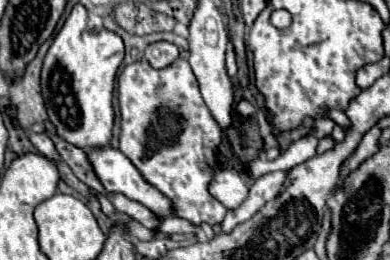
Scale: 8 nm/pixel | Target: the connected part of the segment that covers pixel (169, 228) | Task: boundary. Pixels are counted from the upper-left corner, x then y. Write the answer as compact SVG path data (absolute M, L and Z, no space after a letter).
M179 216L163 218L163 222L161 222L161 226L159 226L159 232L165 232L165 234L175 234L175 232L183 232L183 234L185 234L185 232L191 232L191 234L195 234L195 232L199 232L199 230L201 230L199 226L187 222L187 220L179 218Z

